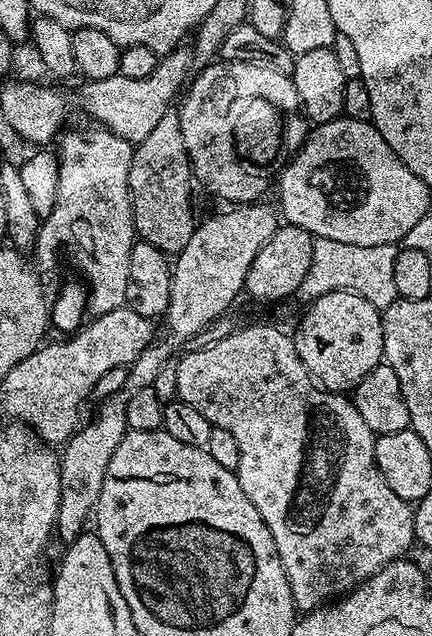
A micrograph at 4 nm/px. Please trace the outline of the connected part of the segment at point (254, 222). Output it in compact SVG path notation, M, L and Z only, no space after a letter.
M257 200L247 204L236 204L224 208L221 214L199 223L190 236L186 248L175 255L170 266L168 291L170 300L162 315L164 330L168 335L153 342L134 359L128 367L126 384L118 392L99 403L92 422L85 421L76 433L63 443L60 459L60 503L56 517L55 533L70 543L85 529L84 521L89 521L95 511L96 501L102 492L102 480L106 476L106 464L114 456L114 448L128 433L126 424L126 404L134 392L142 388L156 386L156 377L164 370L164 365L172 358L172 353L187 338L200 334L215 318L220 318L232 306L232 301L244 290L246 272L254 264L254 256L274 236L278 225L278 210L275 205L267 206L267 201Z

